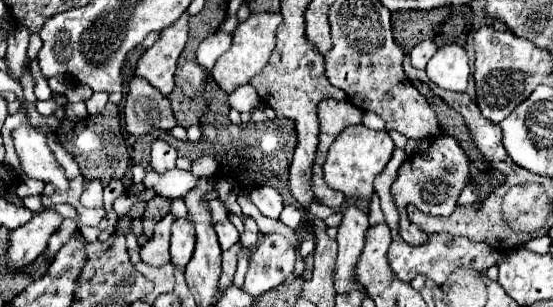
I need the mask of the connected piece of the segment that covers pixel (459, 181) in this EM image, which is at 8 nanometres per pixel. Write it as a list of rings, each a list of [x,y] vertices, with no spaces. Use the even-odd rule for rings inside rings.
[[[439,127],[439,133],[429,139],[429,149],[427,155],[415,155],[409,157],[391,185],[391,195],[395,201],[395,207],[399,211],[399,235],[411,243],[419,245],[428,239],[427,234],[417,234],[417,229],[413,229],[413,223],[407,219],[405,207],[415,205],[419,211],[429,213],[429,215],[451,215],[457,207],[457,199],[461,191],[469,185],[471,181],[471,159],[459,145],[459,141],[449,135],[443,127]]]

